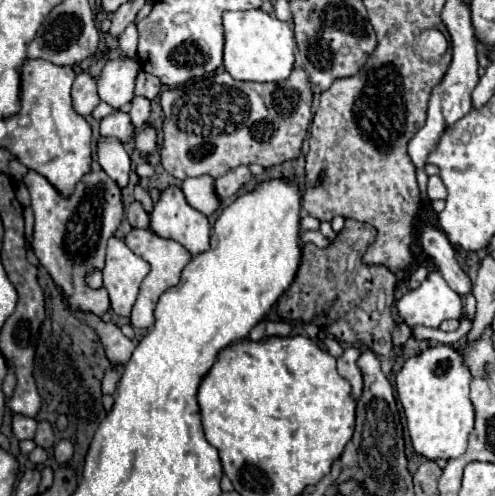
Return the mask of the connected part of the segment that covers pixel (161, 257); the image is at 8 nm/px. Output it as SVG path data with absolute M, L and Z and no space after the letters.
M130 230L124 236L124 242L128 244L128 248L134 254L138 254L140 258L144 258L150 264L150 272L142 280L138 300L136 300L136 304L132 308L132 326L134 328L150 328L154 324L154 306L156 306L160 294L164 290L168 290L170 286L180 282L180 272L192 260L192 254L182 244L178 244L176 240L168 240L168 238L156 236L152 230Z

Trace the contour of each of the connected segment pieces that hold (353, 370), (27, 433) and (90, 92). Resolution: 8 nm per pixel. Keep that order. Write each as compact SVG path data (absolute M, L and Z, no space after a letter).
M346 348L344 354L338 358L338 372L340 372L340 376L344 376L352 384L350 396L354 400L358 400L360 394L362 394L362 372L356 366L358 356L360 356L358 348Z
M14 414L14 416L12 416L12 428L14 428L14 436L16 436L18 440L28 440L28 438L34 438L36 420L34 420L34 418L28 418L28 416Z
M80 72L72 84L72 108L80 116L88 116L100 104L96 80L88 72Z

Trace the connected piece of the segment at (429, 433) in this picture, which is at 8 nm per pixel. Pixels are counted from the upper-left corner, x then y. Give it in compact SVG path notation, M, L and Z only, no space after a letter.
M444 344L430 346L422 354L412 356L404 362L402 370L396 376L396 390L398 390L398 398L400 398L404 414L406 414L406 424L408 424L412 446L424 458L428 458L428 460L438 460L438 458L450 460L450 458L460 458L466 452L468 434L474 428L474 406L470 402L470 396L468 396L470 382L472 382L472 374L464 366L462 354L450 346L444 346Z

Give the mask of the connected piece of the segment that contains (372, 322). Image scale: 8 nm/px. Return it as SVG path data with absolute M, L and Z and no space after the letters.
M346 220L330 248L322 250L314 244L304 244L296 278L278 300L278 316L288 322L314 322L326 326L340 342L364 344L380 356L390 356L394 348L390 334L396 326L392 318L396 276L384 266L364 266L360 260L374 238L376 230L370 224Z

